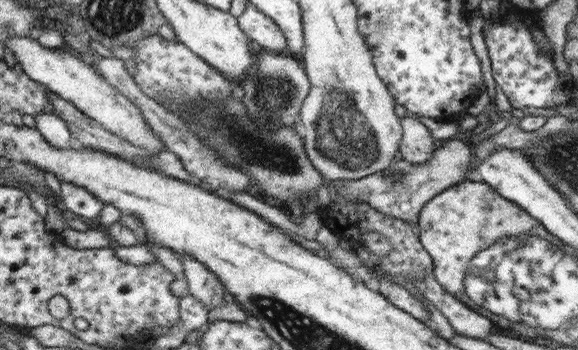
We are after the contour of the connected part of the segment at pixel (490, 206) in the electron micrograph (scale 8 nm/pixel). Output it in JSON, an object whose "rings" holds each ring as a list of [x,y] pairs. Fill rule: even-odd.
{"rings":[[[478,178],[458,183],[427,202],[417,225],[423,247],[433,259],[435,279],[441,287],[501,329],[511,329],[511,321],[520,321],[521,302],[511,293],[509,296],[497,297],[493,287],[481,287],[481,277],[487,277],[489,272],[489,261],[513,261],[514,267],[522,256],[504,254],[518,247],[524,233],[547,239],[561,250],[561,241],[551,235],[540,221]],[[509,309],[513,311],[511,319],[507,317]]]}

